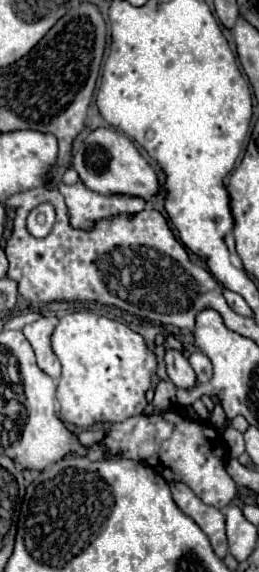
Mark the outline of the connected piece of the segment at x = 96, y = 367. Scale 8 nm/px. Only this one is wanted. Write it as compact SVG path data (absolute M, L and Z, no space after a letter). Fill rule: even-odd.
M71 312L59 320L51 342L63 366L57 402L65 422L89 428L93 424L117 424L143 412L147 406L145 392L157 370L157 356L147 348L141 334L93 312Z

